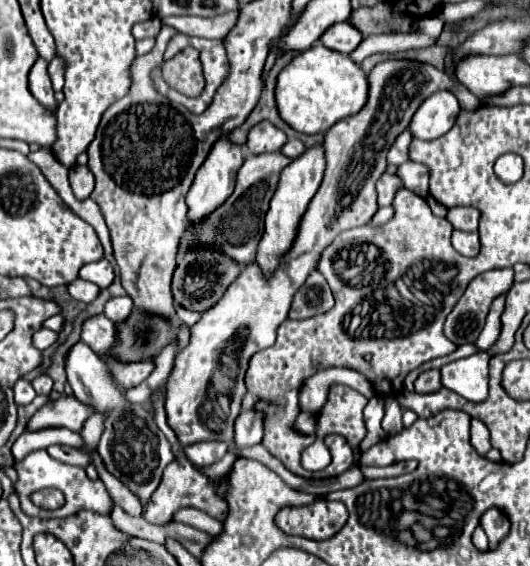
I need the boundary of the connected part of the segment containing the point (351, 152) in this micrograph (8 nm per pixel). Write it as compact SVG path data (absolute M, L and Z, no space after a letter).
M390 58L378 62L368 74L368 84L368 102L364 108L342 122L336 122L324 136L324 180L312 198L312 204L308 204L308 212L304 212L300 220L300 232L296 234L292 248L280 258L278 270L272 276L264 276L256 262L246 266L228 286L222 300L202 312L200 320L192 326L190 344L176 354L174 370L166 382L166 416L168 426L176 432L182 446L204 440L230 442L234 438L234 420L246 392L244 374L248 360L254 352L276 342L276 328L288 318L292 296L310 272L318 268L324 248L328 248L340 232L364 226L372 220L378 210L374 184L386 170L386 152L396 136L408 128L410 118L422 100L436 90L450 90L456 94L461 109L480 106L478 98L462 84L454 82L446 72L416 60Z

